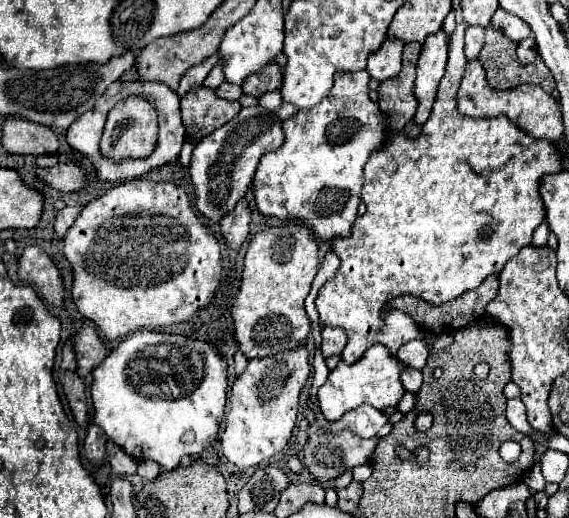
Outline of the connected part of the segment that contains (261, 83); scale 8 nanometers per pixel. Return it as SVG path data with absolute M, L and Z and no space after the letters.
M270 63L262 71L258 71L252 77L246 77L246 83L242 83L242 91L246 95L260 97L266 91L276 91L282 85L282 69L276 63Z

